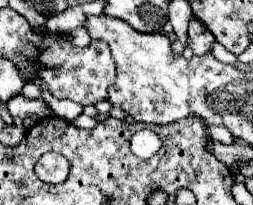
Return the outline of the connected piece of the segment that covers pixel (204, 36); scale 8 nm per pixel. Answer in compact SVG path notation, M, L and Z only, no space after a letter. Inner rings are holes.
M191 19L189 21L189 47L193 49L193 53L197 56L204 56L213 49L213 35L211 31L199 21L199 19Z

